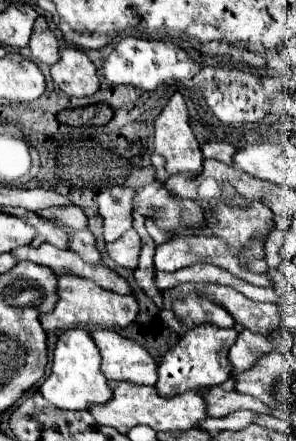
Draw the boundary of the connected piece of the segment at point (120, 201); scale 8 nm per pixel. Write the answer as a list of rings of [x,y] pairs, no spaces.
[[[110,187],[98,195],[98,213],[102,217],[104,241],[112,243],[132,227],[132,191]]]

